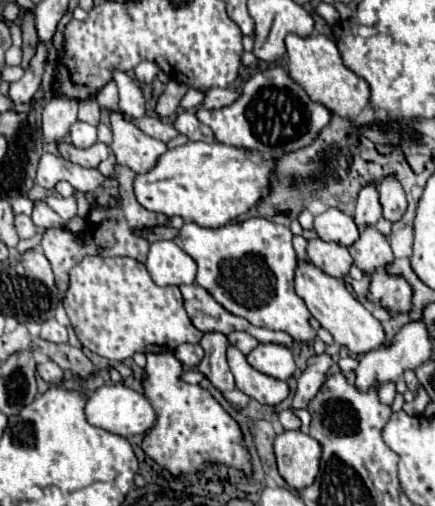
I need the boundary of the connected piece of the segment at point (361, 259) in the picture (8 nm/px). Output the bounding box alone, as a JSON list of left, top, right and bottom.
[350,227,394,273]

